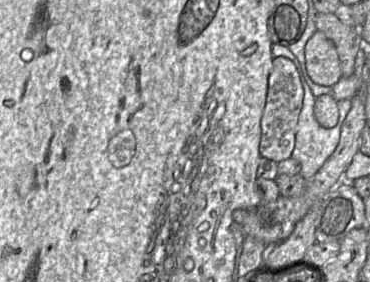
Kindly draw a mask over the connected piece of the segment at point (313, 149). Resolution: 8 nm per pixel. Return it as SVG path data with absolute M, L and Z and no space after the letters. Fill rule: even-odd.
M303 83L304 98L296 127L295 146L291 155L301 164L300 175L311 179L335 151L344 120L350 111L351 100L337 102L339 120L333 128L322 127L314 115L316 97L307 83Z

